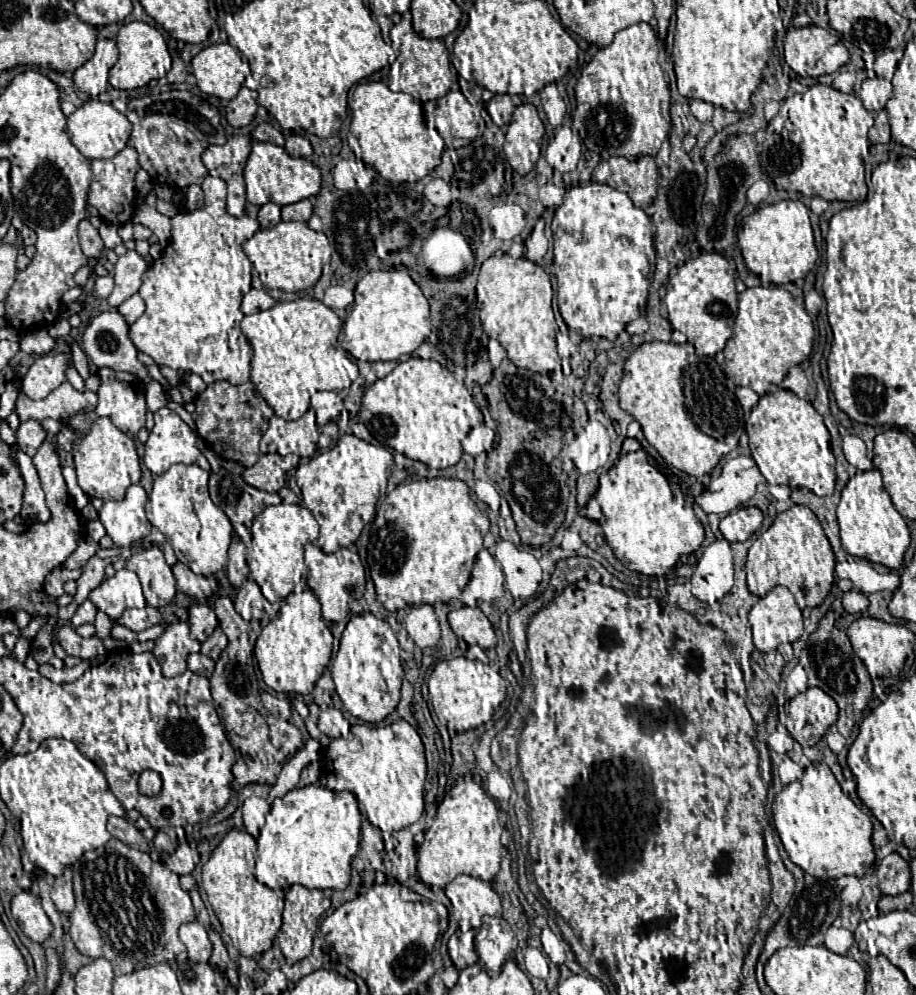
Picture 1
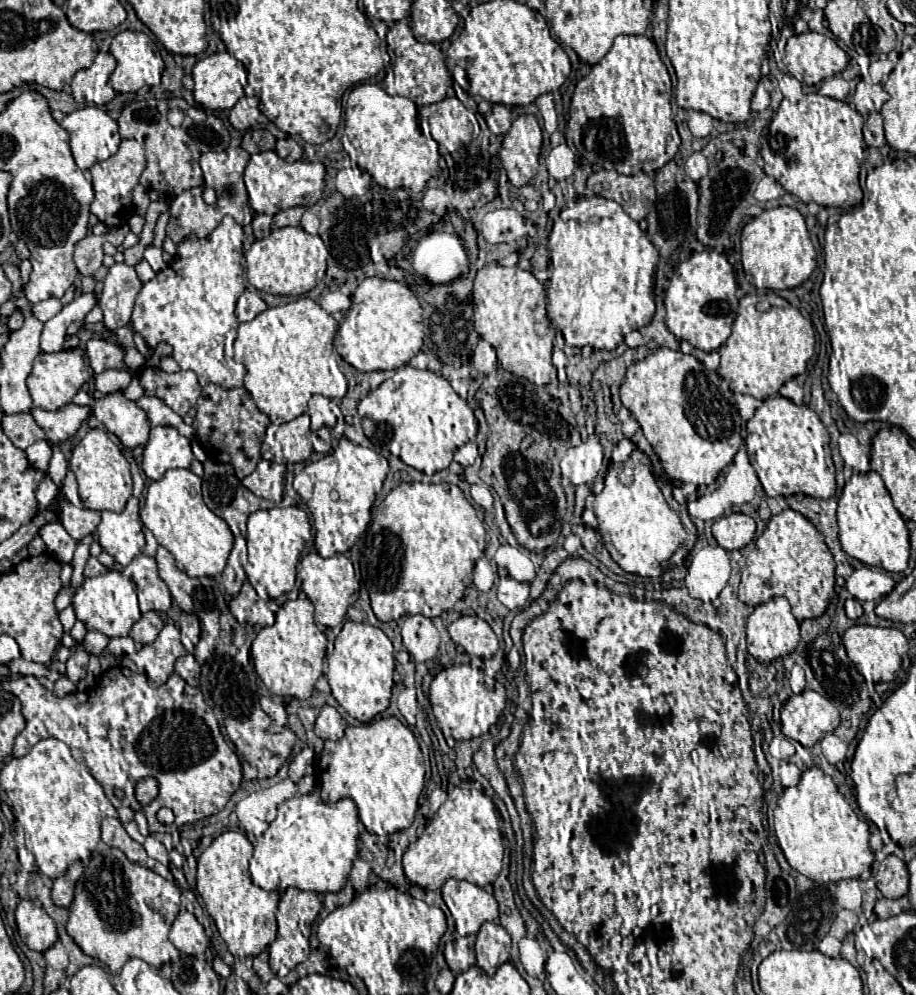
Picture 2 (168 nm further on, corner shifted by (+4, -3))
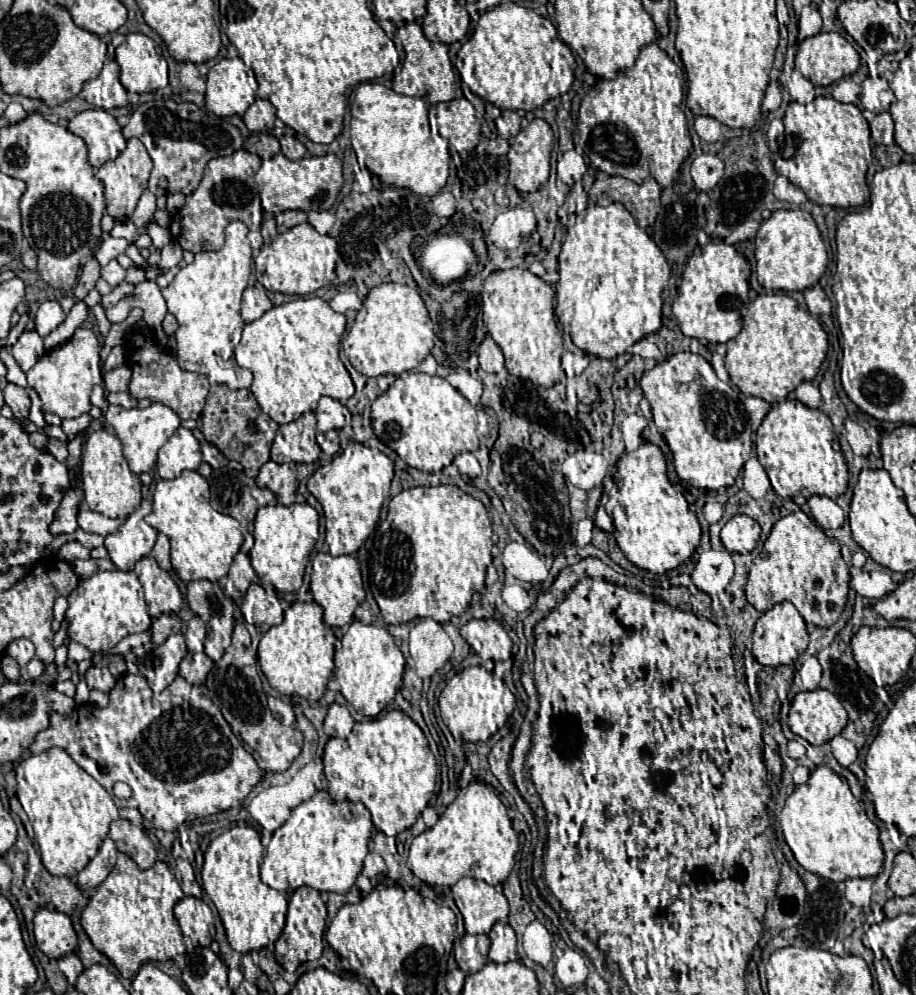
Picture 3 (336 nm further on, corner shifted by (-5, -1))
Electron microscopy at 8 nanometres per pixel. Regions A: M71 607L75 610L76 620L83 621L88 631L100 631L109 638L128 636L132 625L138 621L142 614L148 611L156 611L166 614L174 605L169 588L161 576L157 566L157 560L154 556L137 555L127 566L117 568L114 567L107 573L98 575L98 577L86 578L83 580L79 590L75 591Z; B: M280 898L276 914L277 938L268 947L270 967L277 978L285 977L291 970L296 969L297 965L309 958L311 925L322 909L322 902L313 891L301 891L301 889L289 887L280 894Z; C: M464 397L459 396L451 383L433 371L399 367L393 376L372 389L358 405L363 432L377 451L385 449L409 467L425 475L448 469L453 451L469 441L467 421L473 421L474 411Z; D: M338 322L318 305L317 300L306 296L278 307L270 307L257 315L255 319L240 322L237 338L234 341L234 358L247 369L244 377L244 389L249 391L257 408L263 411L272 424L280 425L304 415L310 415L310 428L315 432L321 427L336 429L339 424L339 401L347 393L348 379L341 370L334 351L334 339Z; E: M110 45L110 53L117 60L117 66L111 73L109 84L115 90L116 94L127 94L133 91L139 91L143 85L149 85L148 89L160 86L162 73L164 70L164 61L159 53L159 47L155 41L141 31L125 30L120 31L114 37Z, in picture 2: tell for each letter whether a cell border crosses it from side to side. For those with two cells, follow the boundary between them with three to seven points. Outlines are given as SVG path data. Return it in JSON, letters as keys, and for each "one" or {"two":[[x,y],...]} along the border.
{"A":{"two":[[121,568],[134,582],[137,603],[141,614]]},"B":"one","C":"one","D":{"two":[[338,401],[316,393],[307,402],[308,411]]},"E":"one"}

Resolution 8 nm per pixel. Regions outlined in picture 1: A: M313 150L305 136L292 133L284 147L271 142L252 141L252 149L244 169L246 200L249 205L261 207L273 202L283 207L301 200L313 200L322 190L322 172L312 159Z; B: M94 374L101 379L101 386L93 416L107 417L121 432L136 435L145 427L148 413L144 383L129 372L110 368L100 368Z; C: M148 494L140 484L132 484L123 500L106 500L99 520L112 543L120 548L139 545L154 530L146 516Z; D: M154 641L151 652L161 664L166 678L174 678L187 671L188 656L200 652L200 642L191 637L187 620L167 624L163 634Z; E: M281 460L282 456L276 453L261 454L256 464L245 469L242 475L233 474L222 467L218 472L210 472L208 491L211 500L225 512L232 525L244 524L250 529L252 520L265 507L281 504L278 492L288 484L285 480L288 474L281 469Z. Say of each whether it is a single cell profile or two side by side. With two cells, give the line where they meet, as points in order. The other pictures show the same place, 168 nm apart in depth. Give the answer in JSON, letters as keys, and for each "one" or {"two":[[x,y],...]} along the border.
{"A":{"two":[[284,147],[293,157],[306,157],[309,159]]},"B":"one","C":"one","D":"one","E":{"two":[[242,475],[250,485],[264,491],[277,493]]}}

